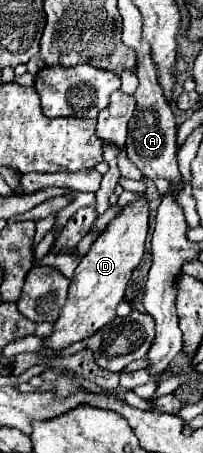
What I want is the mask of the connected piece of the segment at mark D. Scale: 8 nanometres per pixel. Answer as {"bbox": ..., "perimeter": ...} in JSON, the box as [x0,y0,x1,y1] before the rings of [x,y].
{"bbox":[47,193,149,349],"perimeter":[[[139,193],[135,201],[125,205],[121,213],[103,229],[95,239],[89,253],[81,259],[79,267],[69,285],[69,299],[55,321],[55,331],[47,337],[47,347],[63,349],[87,335],[99,331],[105,323],[115,319],[115,307],[123,301],[125,287],[131,279],[133,269],[139,265],[145,253],[145,237],[149,231],[149,197]]]}

